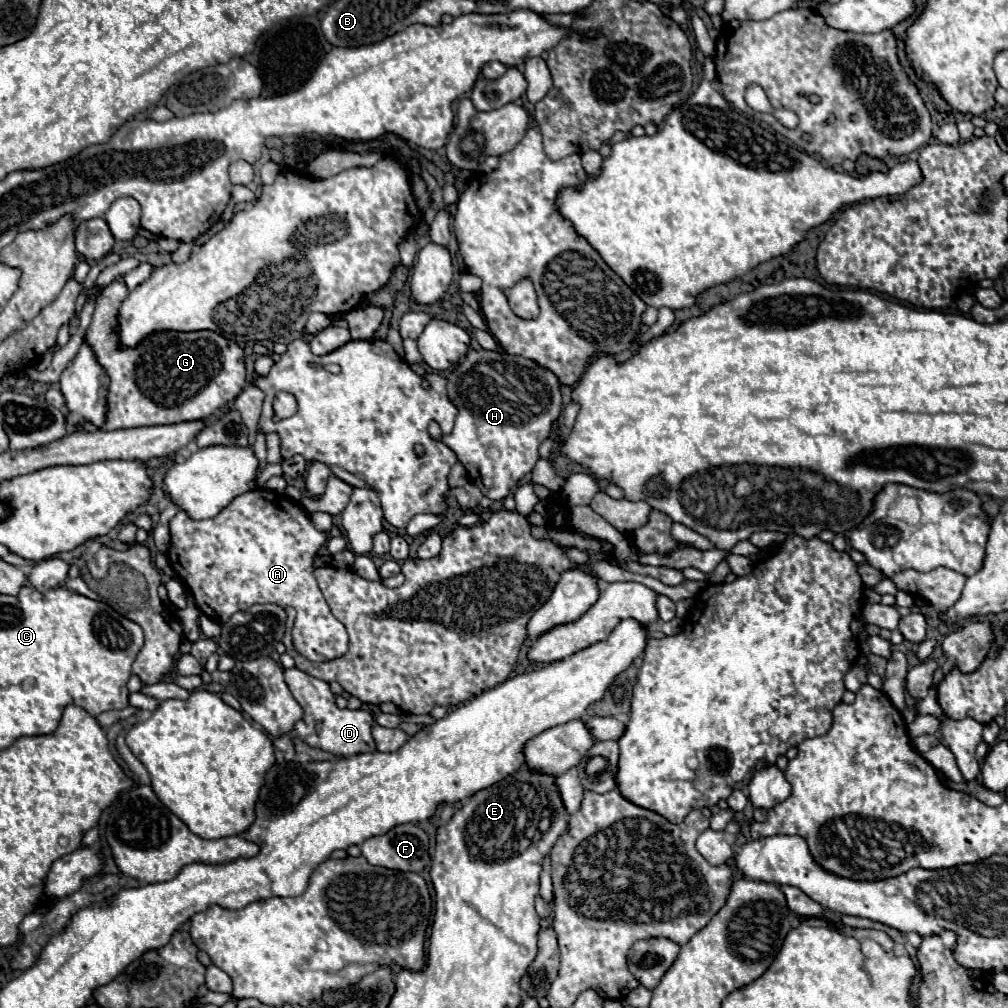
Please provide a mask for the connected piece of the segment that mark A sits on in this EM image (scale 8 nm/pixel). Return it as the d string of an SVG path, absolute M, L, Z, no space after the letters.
M256 488L246 494L236 496L218 516L208 520L192 520L184 510L170 520L170 552L168 560L176 576L190 588L196 598L196 606L218 624L224 624L234 612L248 610L252 604L274 602L282 608L292 606L296 610L296 619L292 629L294 648L312 662L328 662L346 654L348 634L342 622L338 622L314 578L312 560L320 546L326 544L328 532L320 532L312 526L308 512L294 500L284 498L282 494Z

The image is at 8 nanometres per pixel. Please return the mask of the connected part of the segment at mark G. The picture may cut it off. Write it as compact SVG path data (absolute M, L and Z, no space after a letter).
M124 280L110 282L98 296L96 308L92 314L92 322L86 328L84 342L94 350L98 364L110 376L108 386L108 402L106 402L106 420L102 430L118 430L118 428L134 428L134 426L156 426L156 424L178 424L204 420L216 410L226 408L244 388L246 384L246 368L244 368L244 352L242 348L218 332L152 332L146 336L136 348L122 348L118 328L118 308L128 296L128 286Z

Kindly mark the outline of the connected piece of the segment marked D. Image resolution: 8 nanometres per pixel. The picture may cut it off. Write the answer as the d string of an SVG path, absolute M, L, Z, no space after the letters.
M298 668L284 670L284 680L292 696L304 710L304 716L292 728L294 736L298 736L302 742L306 742L312 748L322 748L334 756L354 756L354 754L376 750L376 744L372 738L374 718L368 710L348 710L348 708L340 710L334 702L334 694L328 688L328 682L314 678Z

